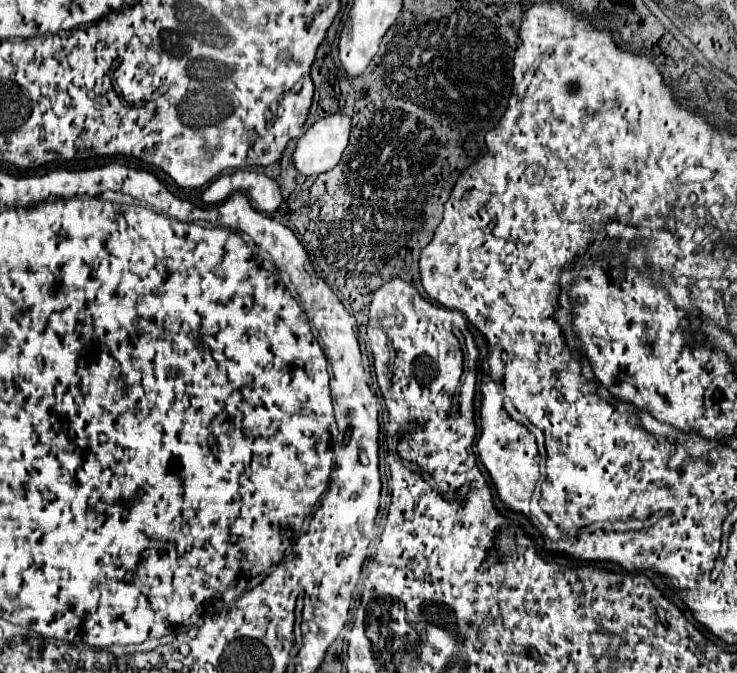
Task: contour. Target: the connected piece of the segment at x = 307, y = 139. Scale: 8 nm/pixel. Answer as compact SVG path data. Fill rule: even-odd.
M333 113L315 121L295 145L295 169L301 175L319 175L333 169L347 147L349 131L351 117L345 113Z

